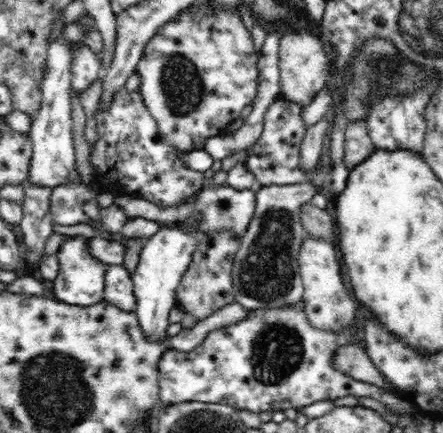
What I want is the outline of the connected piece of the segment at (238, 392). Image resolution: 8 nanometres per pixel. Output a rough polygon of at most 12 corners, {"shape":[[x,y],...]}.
{"shape":[[304,302],[249,311],[159,361],[161,406],[412,403],[330,366]]}

